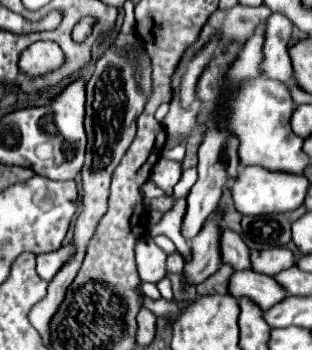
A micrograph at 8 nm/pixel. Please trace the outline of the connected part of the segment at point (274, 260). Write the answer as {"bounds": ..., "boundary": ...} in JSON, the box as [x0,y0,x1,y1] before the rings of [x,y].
{"bounds":[251,248,295,276],"boundary":[[[271,248],[271,250],[251,250],[251,264],[253,270],[259,274],[275,276],[277,272],[283,272],[291,266],[295,266],[295,256],[289,248]]]}

